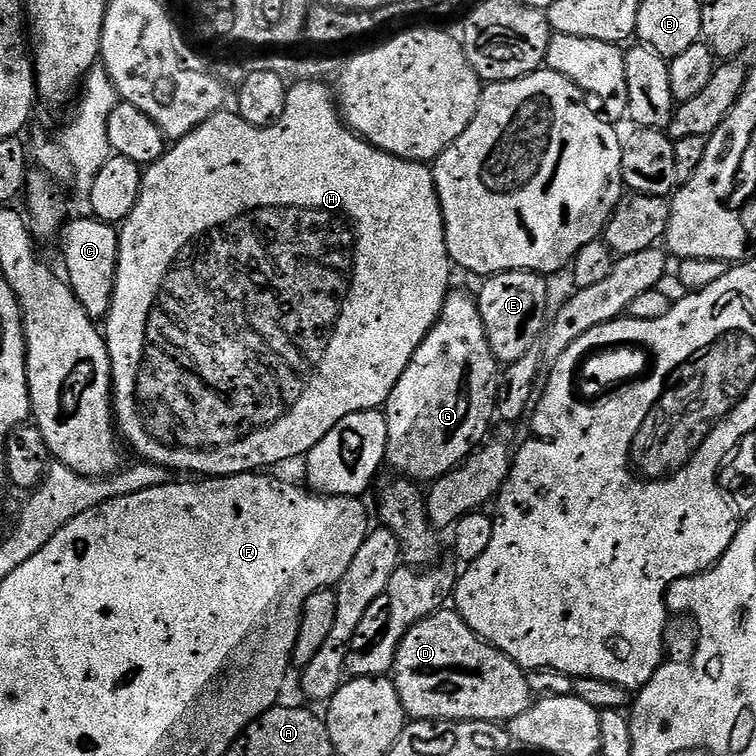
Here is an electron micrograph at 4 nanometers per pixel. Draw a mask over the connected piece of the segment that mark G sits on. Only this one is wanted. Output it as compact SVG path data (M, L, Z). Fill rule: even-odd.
M449 291L430 334L426 334L422 346L418 346L414 358L410 358L410 366L406 366L402 378L398 378L398 386L394 386L382 409L388 427L387 467L392 467L393 473L413 482L439 480L453 468L460 467L485 443L484 435L496 416L498 361L490 350L476 296L456 291Z

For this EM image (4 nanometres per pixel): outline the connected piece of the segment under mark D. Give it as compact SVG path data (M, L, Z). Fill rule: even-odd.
M451 607L422 618L402 638L392 663L390 679L396 685L405 717L417 720L491 720L518 718L534 703L525 669L466 626Z

